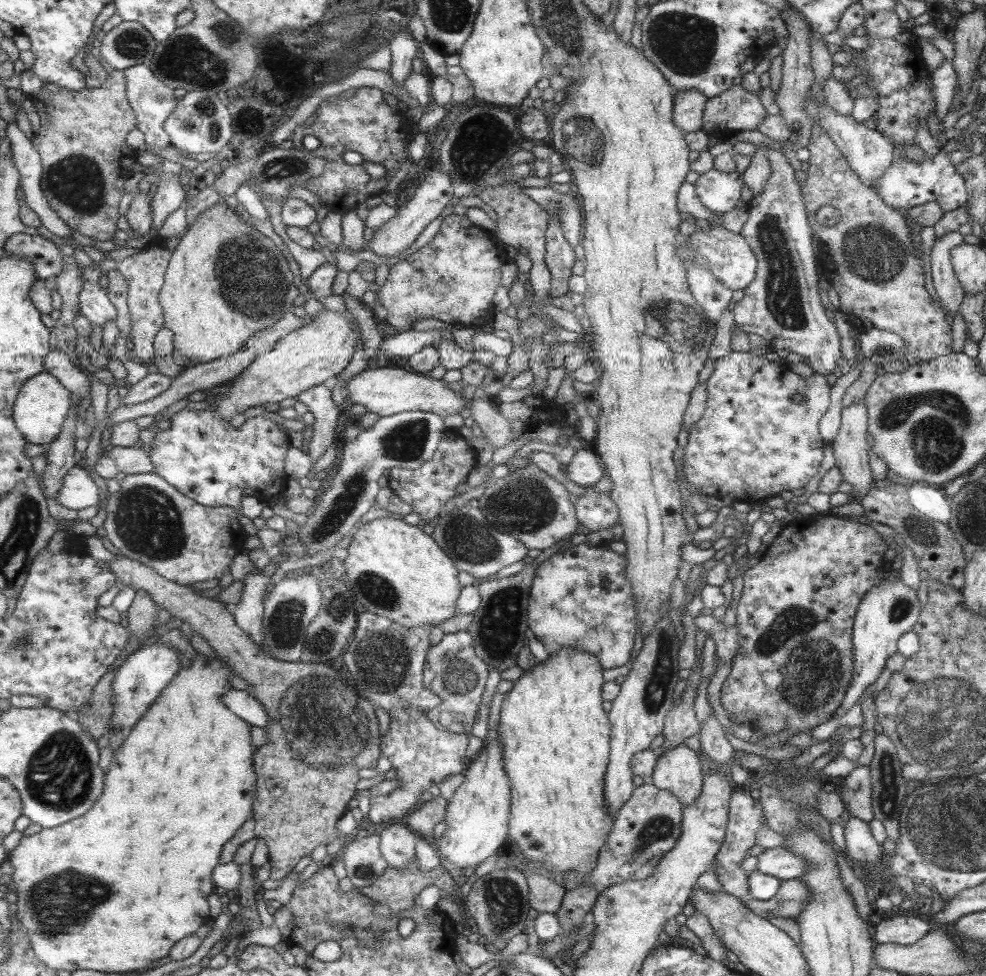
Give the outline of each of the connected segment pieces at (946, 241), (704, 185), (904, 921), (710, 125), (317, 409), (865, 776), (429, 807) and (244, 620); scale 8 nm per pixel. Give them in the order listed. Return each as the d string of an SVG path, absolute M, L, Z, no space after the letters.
M949 232L943 238L935 238L931 248L931 266L929 272L933 282L933 290L939 298L941 308L949 312L950 316L958 312L961 300L966 298L962 287L955 279L952 264L950 263L950 251L963 243L963 238L959 232Z
M710 169L693 182L701 209L718 216L733 209L741 192L741 176L736 171L719 172Z
M913 916L883 918L874 927L872 941L875 944L895 943L907 946L923 939L932 927L932 923Z
M732 85L719 96L705 101L701 130L707 135L755 130L767 115L759 103L758 94L745 91L740 85Z
M321 383L301 392L296 396L296 400L305 404L314 416L314 423L311 425L312 436L304 450L309 458L311 457L312 462L315 462L329 445L335 443L333 434L340 408L335 407L335 403L331 400L329 383Z
M857 765L848 776L843 777L839 790L839 798L843 802L844 809L849 812L849 818L857 818L865 823L873 819L869 776L870 766Z
M433 796L427 802L423 802L409 815L405 815L401 824L409 831L421 835L421 837L433 841L433 827L444 820L446 800L441 796Z
M254 568L243 579L241 599L231 611L233 620L255 645L263 650L263 632L261 621L263 618L263 594L269 584L269 577L265 577L260 569Z

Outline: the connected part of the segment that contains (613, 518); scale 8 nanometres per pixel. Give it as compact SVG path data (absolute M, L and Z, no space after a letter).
M585 486L586 492L579 498L572 501L575 504L576 519L585 528L585 532L595 532L605 530L613 526L618 520L618 508L611 502L607 493L597 493L592 490L592 486Z

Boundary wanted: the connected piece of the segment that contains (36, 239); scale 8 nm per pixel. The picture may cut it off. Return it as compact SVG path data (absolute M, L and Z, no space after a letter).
M34 232L16 233L7 240L5 253L18 254L33 263L39 280L52 280L65 269L63 247Z

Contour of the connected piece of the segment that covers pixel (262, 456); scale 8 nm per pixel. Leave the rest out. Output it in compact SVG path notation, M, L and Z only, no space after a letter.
M187 407L174 413L170 420L169 428L157 431L149 442L148 456L153 464L153 473L164 477L173 489L183 493L185 497L206 507L241 508L239 502L243 496L268 502L285 488L287 478L283 474L283 456L287 454L289 442L287 436L279 432L279 428L271 420L260 416L251 417L246 418L239 427L233 427L208 409L190 410Z

